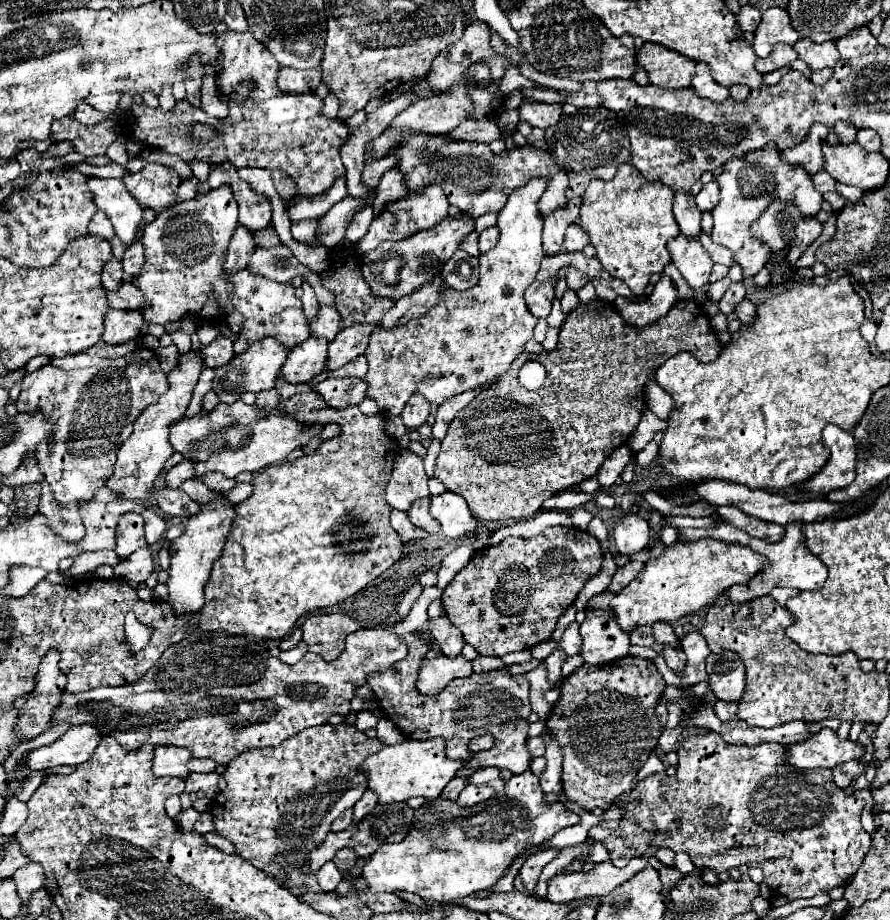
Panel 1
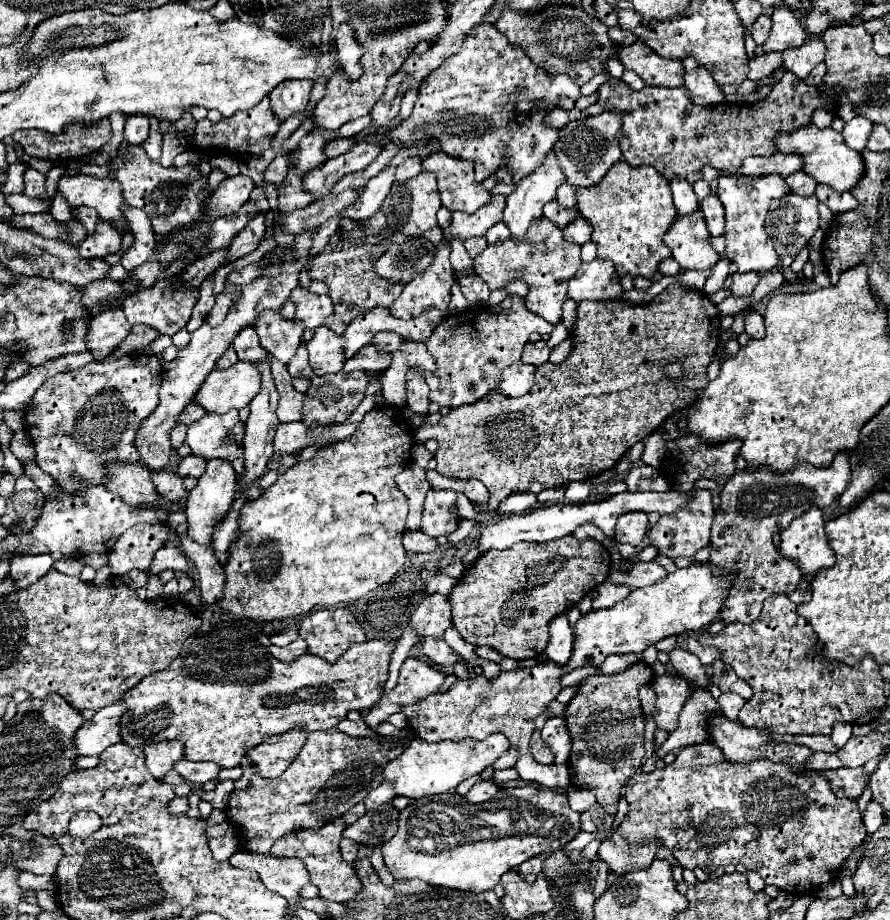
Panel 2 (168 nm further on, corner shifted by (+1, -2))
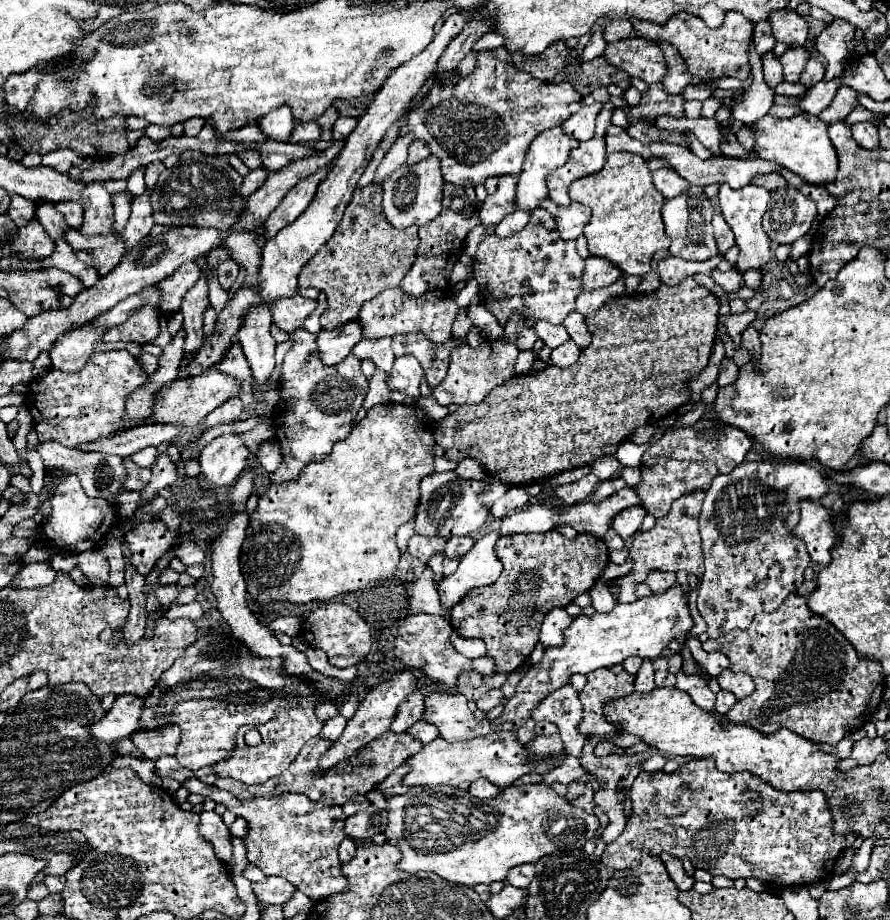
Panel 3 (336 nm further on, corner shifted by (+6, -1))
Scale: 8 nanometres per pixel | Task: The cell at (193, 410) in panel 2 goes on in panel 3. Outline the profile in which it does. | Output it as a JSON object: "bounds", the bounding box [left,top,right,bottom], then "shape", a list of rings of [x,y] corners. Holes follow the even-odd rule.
{"bounds":[75,425,181,457],"shape":[[[141,425],[123,433],[115,433],[107,439],[97,439],[89,443],[81,443],[75,449],[77,451],[99,451],[99,453],[115,453],[119,457],[133,455],[135,451],[149,447],[149,445],[161,445],[167,441],[173,441],[181,433],[181,425],[165,425],[165,427],[153,427],[151,425]]]}

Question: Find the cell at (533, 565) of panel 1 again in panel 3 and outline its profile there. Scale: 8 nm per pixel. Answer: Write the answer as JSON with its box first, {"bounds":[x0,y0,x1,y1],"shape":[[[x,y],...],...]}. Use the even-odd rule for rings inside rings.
{"bounds":[451,531,609,673],"shape":[[[551,531],[545,535],[505,535],[497,541],[497,557],[505,565],[497,583],[469,591],[469,595],[451,609],[451,625],[467,639],[483,639],[487,645],[485,655],[497,663],[497,673],[511,673],[529,659],[535,643],[539,641],[543,617],[555,607],[567,607],[577,595],[589,591],[609,563],[609,551],[605,541],[595,535],[581,533],[571,541],[557,531]]]}

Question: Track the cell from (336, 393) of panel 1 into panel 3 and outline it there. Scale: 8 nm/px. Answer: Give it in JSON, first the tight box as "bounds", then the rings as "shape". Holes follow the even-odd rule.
{"bounds":[267,329,369,485],"shape":[[[297,329],[293,333],[291,349],[283,357],[279,401],[271,415],[275,441],[281,445],[283,461],[273,473],[267,473],[271,485],[297,479],[305,465],[325,459],[337,441],[349,437],[353,419],[365,401],[369,381],[361,371],[361,361],[355,355],[349,355],[339,365],[327,367],[319,359],[317,349],[315,335],[311,335],[307,329]]]}

